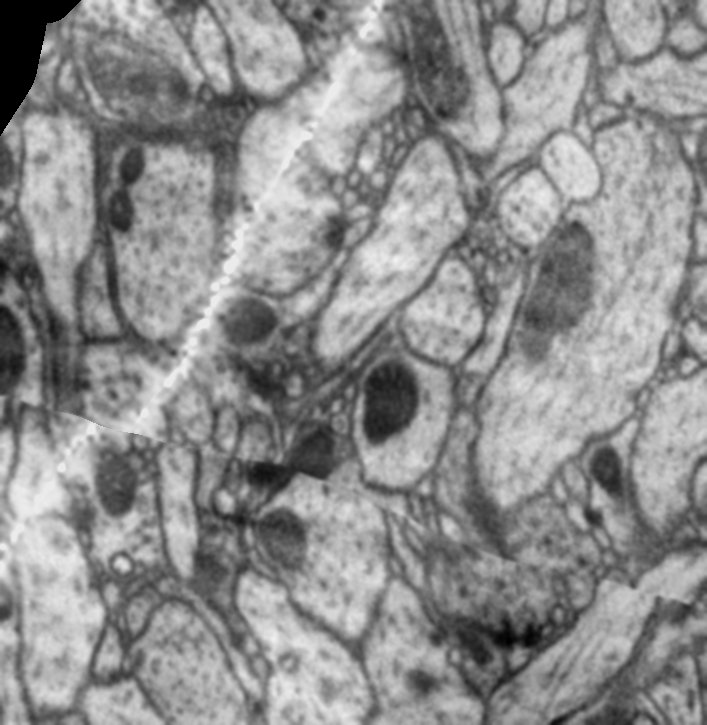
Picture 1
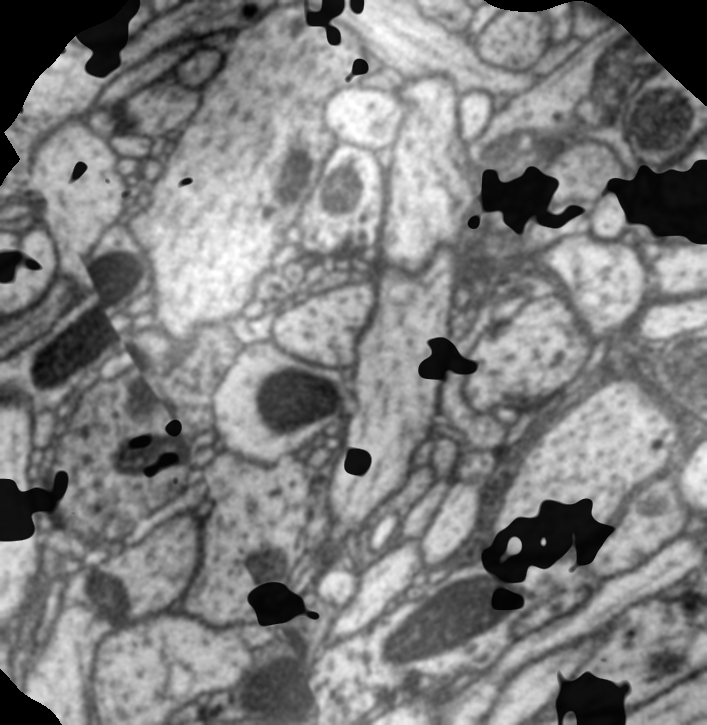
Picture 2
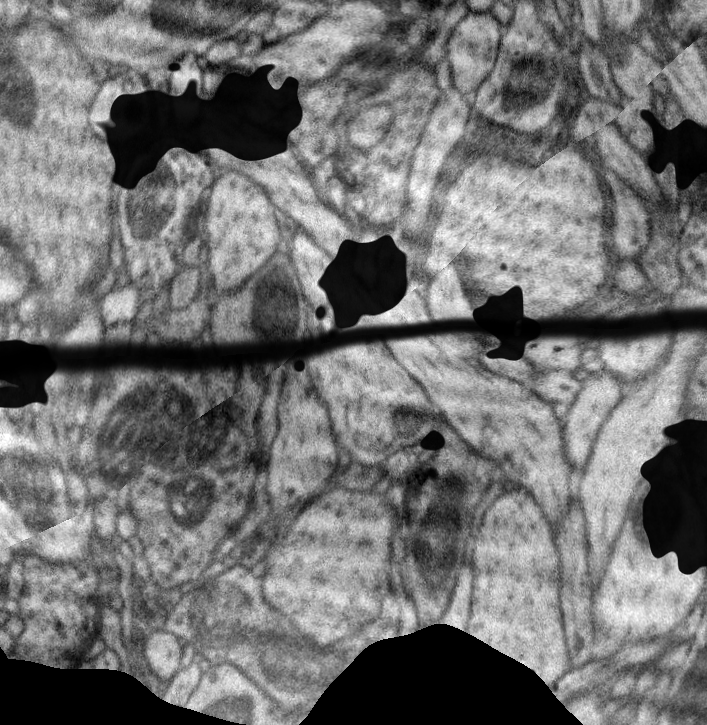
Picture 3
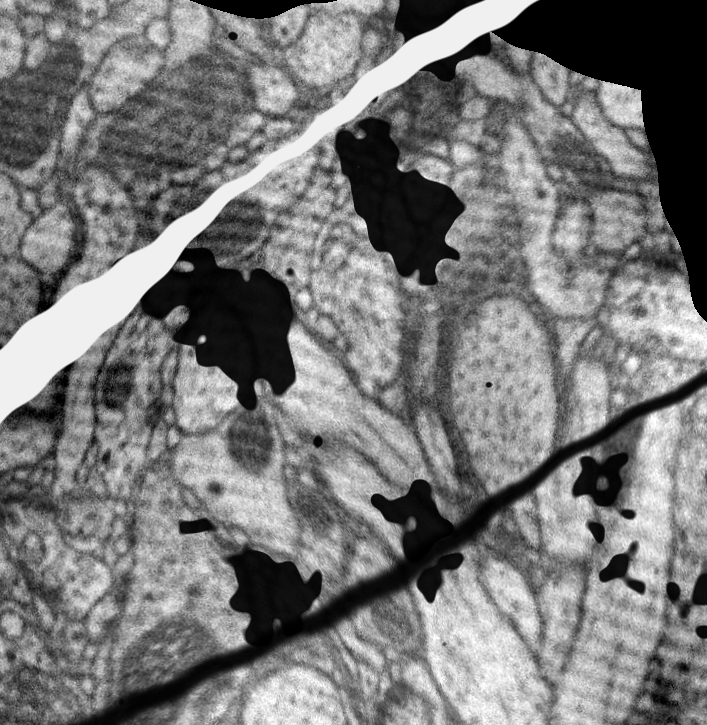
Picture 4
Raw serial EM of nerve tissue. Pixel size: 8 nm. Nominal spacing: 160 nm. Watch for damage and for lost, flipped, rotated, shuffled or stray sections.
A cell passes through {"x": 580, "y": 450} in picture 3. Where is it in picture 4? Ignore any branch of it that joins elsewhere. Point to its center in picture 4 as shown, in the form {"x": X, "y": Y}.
{"x": 559, "y": 602}

